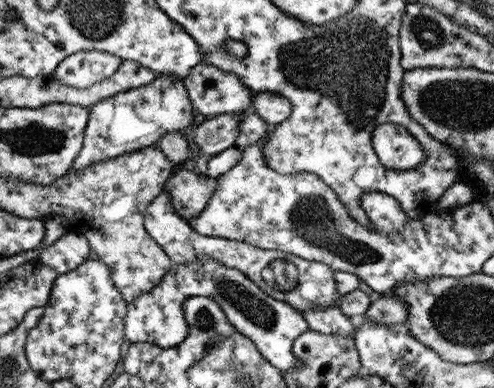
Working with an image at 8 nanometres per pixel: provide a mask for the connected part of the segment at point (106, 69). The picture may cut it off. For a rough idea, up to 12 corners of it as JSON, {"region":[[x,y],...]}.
{"region":[[83,50],[50,80],[81,90],[113,76],[123,61]]}

